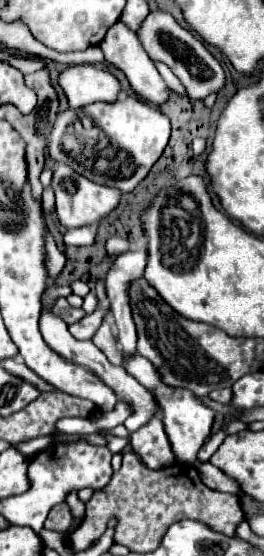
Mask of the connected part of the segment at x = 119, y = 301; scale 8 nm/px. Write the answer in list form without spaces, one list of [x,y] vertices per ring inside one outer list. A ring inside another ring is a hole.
[[[146,248],[120,255],[105,277],[107,295],[111,299],[111,315],[119,329],[119,345],[125,357],[137,353],[137,329],[129,305],[129,285],[143,275],[147,256]]]

